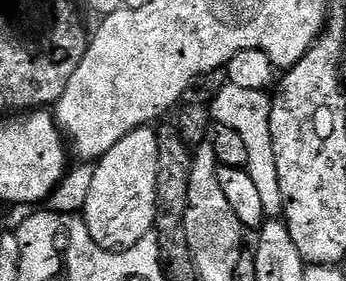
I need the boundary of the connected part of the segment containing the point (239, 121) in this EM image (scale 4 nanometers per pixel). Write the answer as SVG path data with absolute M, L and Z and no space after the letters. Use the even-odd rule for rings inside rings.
M226 85L211 101L211 120L216 125L234 127L246 142L246 163L250 179L262 198L262 211L265 218L276 219L283 214L284 196L282 183L278 183L278 163L274 163L274 139L270 135L270 111L272 97L265 91L249 91L243 87Z

